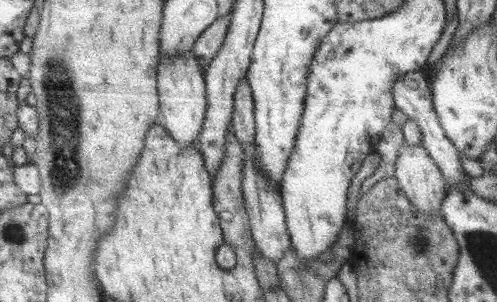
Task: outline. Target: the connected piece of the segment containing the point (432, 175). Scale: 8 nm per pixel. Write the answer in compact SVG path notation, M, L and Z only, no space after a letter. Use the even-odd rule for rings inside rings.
M404 143L395 165L395 177L400 190L420 212L441 213L447 182L438 165L421 144L407 146Z

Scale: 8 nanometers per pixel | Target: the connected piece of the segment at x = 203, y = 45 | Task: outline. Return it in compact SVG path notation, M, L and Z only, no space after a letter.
M232 8L232 12L230 14L226 14L224 18L218 18L196 40L196 43L193 45L192 53L194 53L195 59L199 62L201 66L201 70L205 70L209 67L209 64L214 60L222 45L224 45L224 39L226 39L226 33L228 32L228 27L230 21L232 20L232 13L234 13L234 8Z

